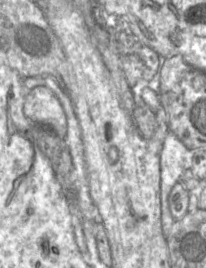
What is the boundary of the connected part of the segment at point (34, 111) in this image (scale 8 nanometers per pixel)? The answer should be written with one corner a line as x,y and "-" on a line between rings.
36,86
27,92
23,105
27,118
54,130
61,138
67,132
67,118
64,109
51,89

